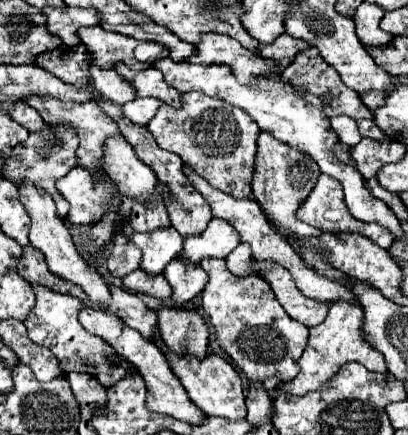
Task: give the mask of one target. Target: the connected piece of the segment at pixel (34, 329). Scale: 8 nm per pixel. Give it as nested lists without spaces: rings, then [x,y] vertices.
[[[33,285],[35,289],[35,307],[25,319],[25,327],[29,331],[29,339],[37,345],[43,345],[53,351],[53,355],[59,359],[59,369],[63,373],[81,371],[97,377],[105,387],[113,387],[113,383],[125,379],[127,375],[137,375],[139,371],[121,355],[113,351],[109,343],[105,343],[101,337],[95,337],[87,333],[79,323],[79,311],[83,309],[83,303],[71,295],[61,295],[55,291],[49,291],[47,287]]]

